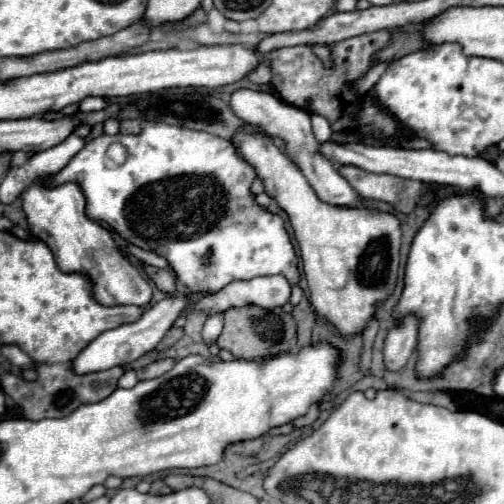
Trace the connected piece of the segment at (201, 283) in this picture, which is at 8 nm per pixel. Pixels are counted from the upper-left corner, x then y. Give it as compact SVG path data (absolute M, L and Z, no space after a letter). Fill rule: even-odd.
M145 122L137 136L103 134L89 140L61 172L51 176L51 184L77 182L87 196L89 218L97 222L103 220L127 242L163 256L177 274L177 280L193 294L219 292L231 282L273 274L281 274L291 286L297 286L301 272L297 268L297 254L291 236L287 234L285 220L255 202L255 194L251 192L255 178L255 168L235 152L231 142L199 130L163 126L163 122ZM113 142L121 142L127 148L129 156L123 164L115 164L107 156L107 148Z

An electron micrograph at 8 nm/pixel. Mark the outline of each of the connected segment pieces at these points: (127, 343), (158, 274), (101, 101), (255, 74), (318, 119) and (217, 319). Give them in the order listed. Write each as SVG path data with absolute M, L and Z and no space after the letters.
M169 296L161 302L157 302L155 306L147 308L145 314L131 324L123 324L119 328L113 330L105 330L103 334L99 334L93 342L89 342L73 360L71 360L71 368L75 374L91 374L91 372L101 372L101 370L109 370L113 366L127 366L133 360L141 358L143 354L155 350L155 346L161 342L161 338L165 336L165 332L173 326L173 322L177 320L179 312L189 304L189 300L185 296Z
M143 266L143 270L161 292L167 292L167 294L175 292L175 274L171 270L167 272L167 268L155 268L155 266Z
M91 96L91 98L85 98L83 102L81 102L81 112L95 112L95 110L103 110L103 108L107 108L111 102L107 100L107 98L95 98L95 96Z
M261 62L249 76L249 82L253 82L253 84L267 84L269 80L271 80L271 68L269 68L269 64L267 62Z
M313 114L313 116L311 116L311 122L313 122L313 132L315 132L315 138L317 138L319 142L325 142L325 140L329 140L329 138L331 138L331 134L333 134L331 124L329 124L323 116Z
M221 314L209 316L207 322L205 322L205 326L203 326L203 340L205 340L205 344L207 346L215 344L217 338L219 338L219 334L221 334L221 330L223 330L223 316Z

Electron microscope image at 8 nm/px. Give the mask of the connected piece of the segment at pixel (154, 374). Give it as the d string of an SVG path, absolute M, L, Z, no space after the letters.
M171 358L157 360L157 362L153 362L153 364L145 366L145 368L141 368L141 370L137 372L137 378L139 378L139 380L153 380L153 378L159 378L159 376L163 376L167 370L171 370L173 364L175 364L175 362L173 362Z

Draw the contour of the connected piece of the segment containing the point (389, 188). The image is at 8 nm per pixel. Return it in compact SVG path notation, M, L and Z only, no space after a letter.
M341 166L339 172L363 198L389 202L403 214L415 208L419 194L425 190L425 184L415 180L405 180L391 174L373 174L359 170L357 166Z

